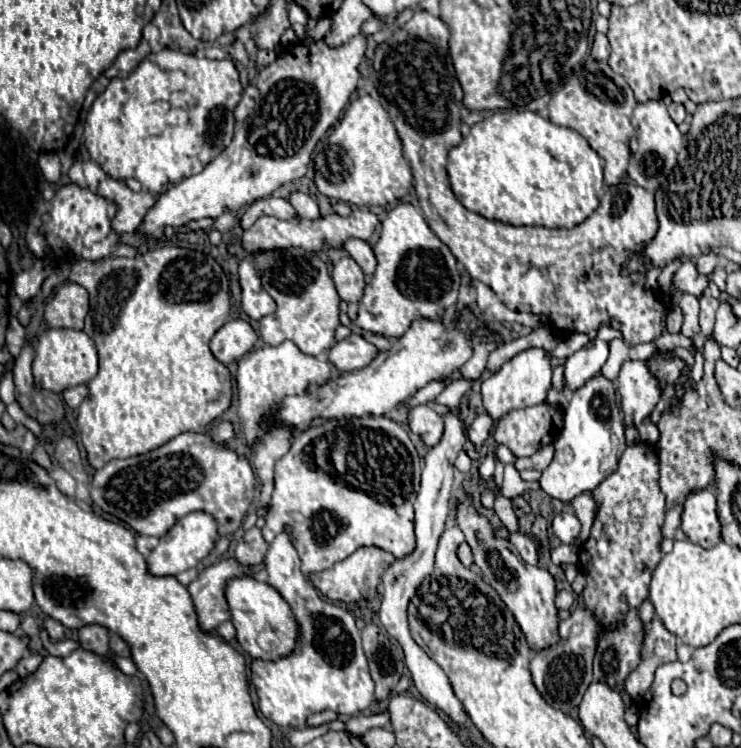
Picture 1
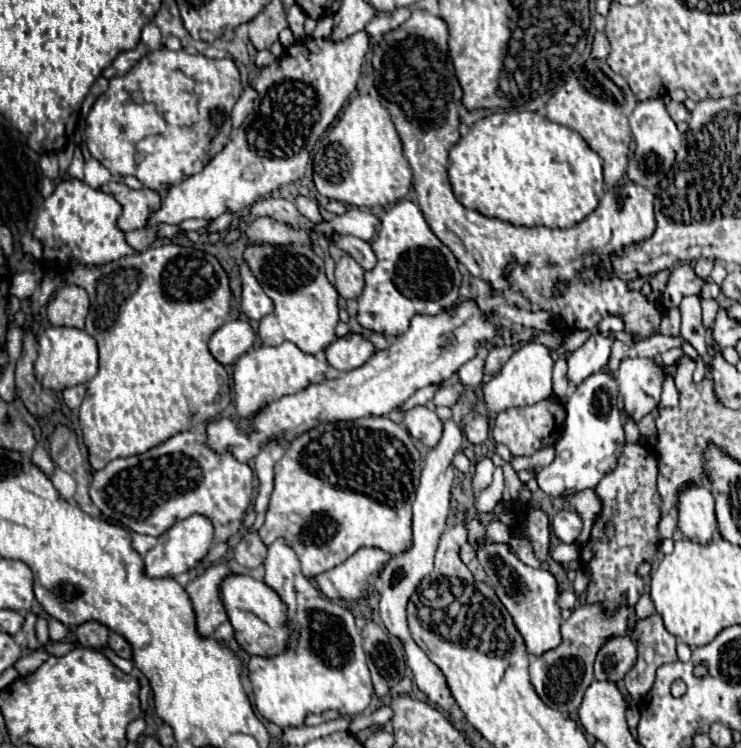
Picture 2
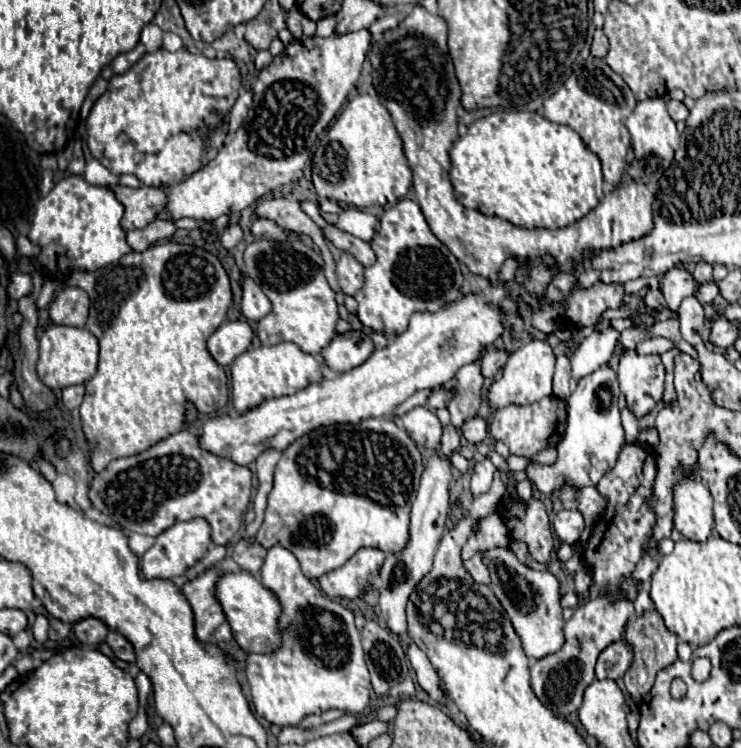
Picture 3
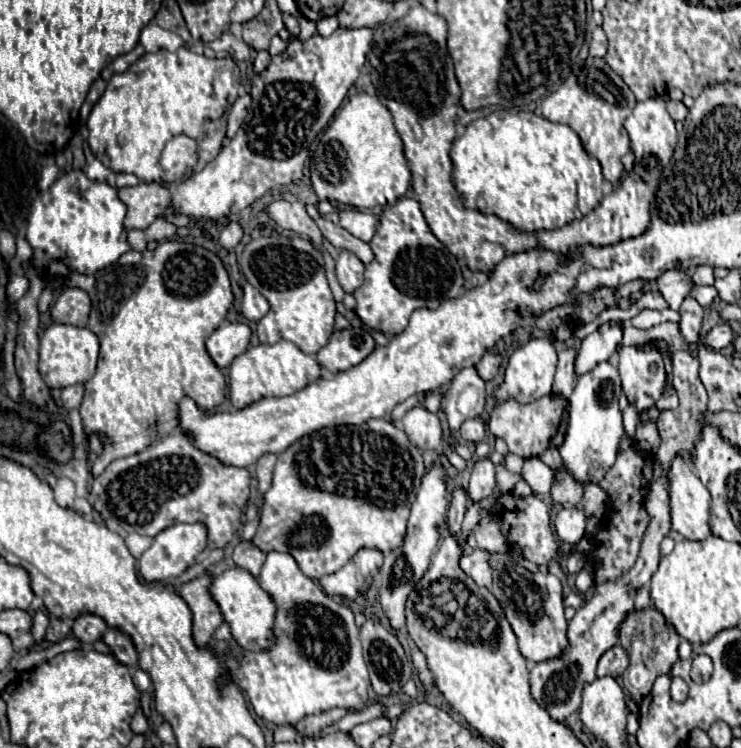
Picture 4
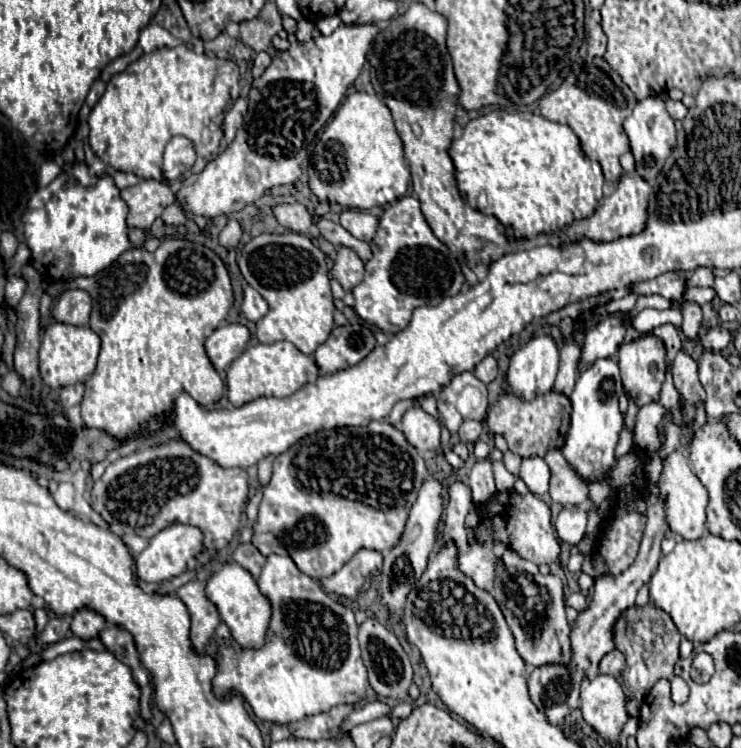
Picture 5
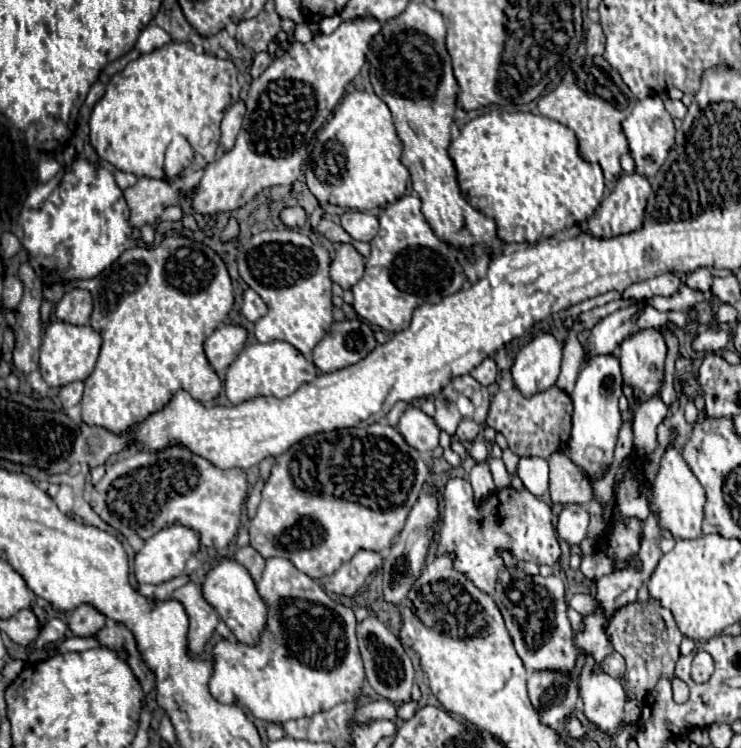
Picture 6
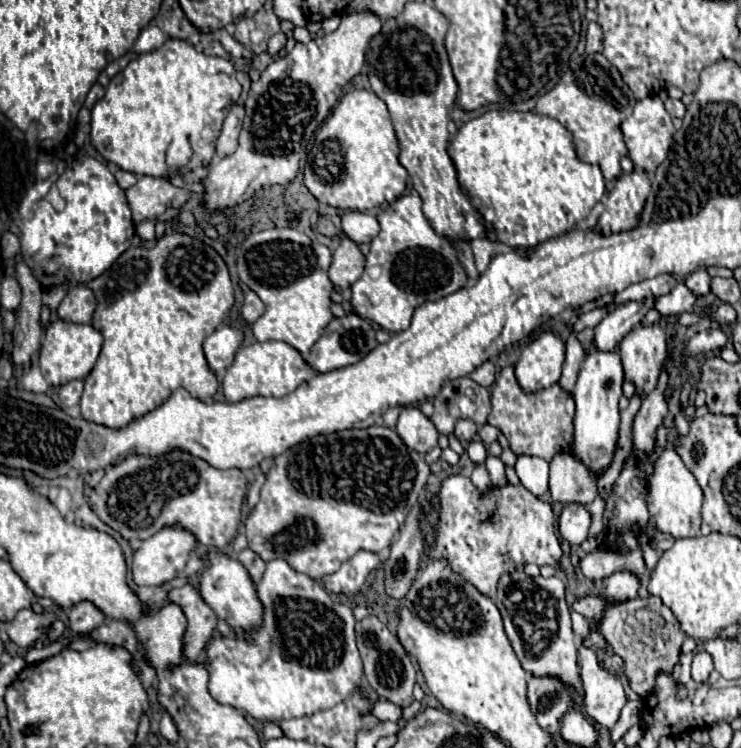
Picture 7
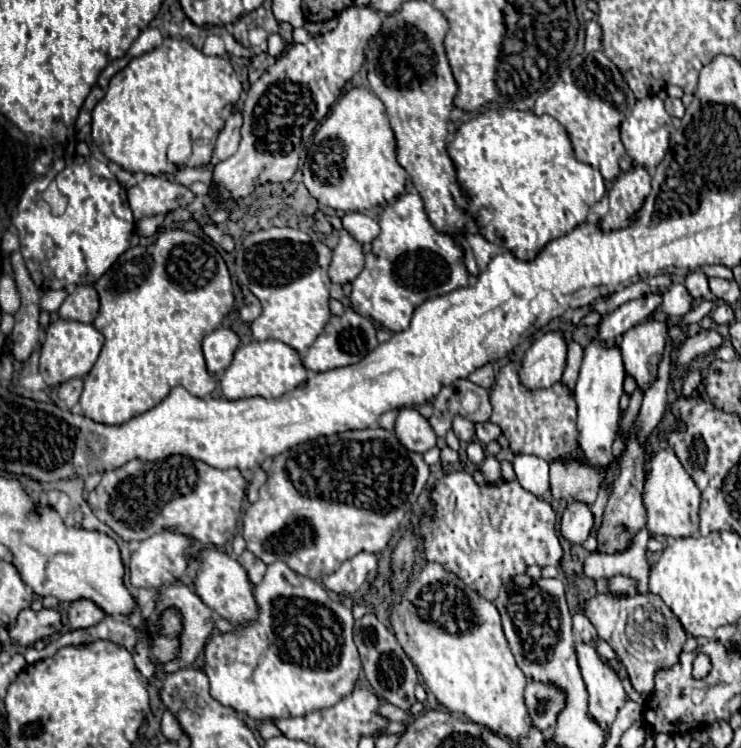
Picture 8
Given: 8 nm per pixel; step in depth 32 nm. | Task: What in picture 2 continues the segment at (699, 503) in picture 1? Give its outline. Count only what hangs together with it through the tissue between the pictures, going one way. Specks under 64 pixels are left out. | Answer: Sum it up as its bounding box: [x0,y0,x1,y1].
[678,484,716,544]

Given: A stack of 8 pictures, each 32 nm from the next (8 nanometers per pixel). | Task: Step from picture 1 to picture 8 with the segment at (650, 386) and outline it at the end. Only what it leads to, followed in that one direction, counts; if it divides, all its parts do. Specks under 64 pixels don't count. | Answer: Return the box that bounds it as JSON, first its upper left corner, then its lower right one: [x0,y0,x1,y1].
[620,320,666,392]

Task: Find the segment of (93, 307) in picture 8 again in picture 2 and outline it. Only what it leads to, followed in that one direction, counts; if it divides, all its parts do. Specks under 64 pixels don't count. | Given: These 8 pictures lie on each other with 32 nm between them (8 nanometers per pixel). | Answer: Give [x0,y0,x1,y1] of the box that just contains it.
[46,286,90,328]

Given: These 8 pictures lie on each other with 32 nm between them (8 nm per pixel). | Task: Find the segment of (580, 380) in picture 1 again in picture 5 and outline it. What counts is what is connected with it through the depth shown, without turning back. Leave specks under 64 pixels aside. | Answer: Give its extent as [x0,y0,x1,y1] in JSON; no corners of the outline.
[578,318,628,372]

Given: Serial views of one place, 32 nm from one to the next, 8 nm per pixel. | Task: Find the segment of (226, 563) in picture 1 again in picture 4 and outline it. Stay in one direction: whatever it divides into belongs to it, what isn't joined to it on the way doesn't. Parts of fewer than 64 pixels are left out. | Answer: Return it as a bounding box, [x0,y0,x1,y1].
[178,574,224,646]

